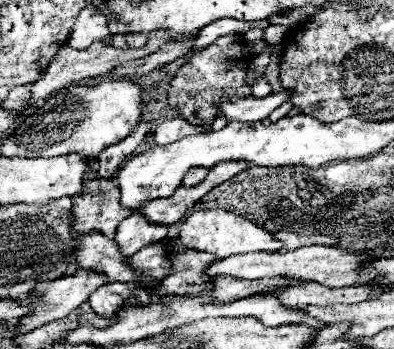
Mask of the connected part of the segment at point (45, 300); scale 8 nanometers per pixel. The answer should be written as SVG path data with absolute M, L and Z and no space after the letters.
M77 267L77 271L71 273L71 275L59 277L59 279L55 279L55 281L43 281L43 283L39 283L39 285L35 287L35 291L31 293L31 297L29 297L29 299L31 299L31 305L33 305L33 313L21 319L17 331L19 331L19 333L27 333L27 331L31 331L31 329L37 329L37 327L41 327L41 325L45 325L45 323L51 323L51 321L55 321L55 319L67 317L73 309L77 309L81 303L85 303L87 297L89 297L97 287L101 287L101 285L105 285L105 283L109 283L107 275L101 275L101 273L97 273L97 271L85 271L85 269L81 269L81 267Z

